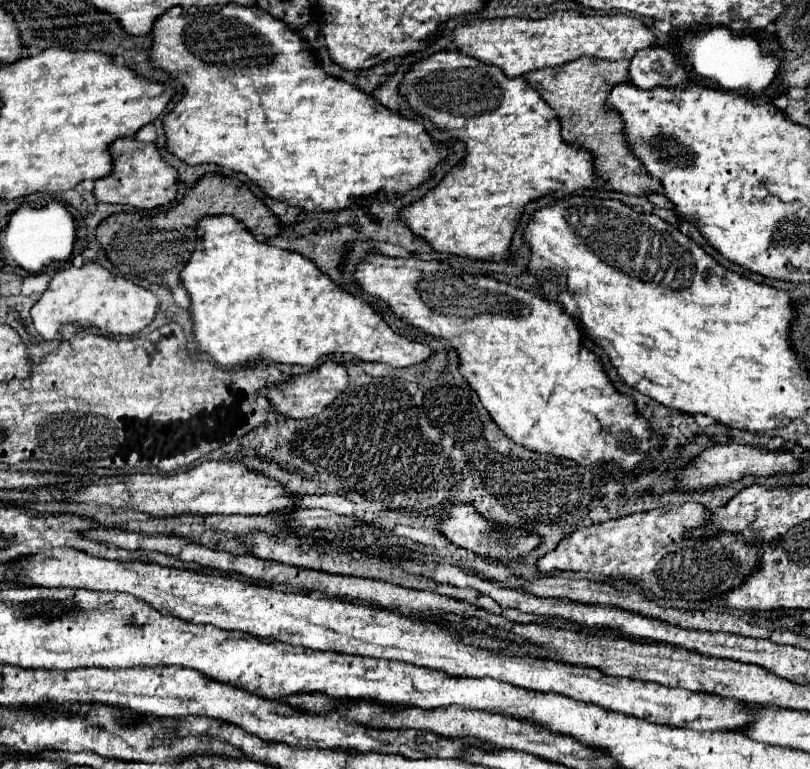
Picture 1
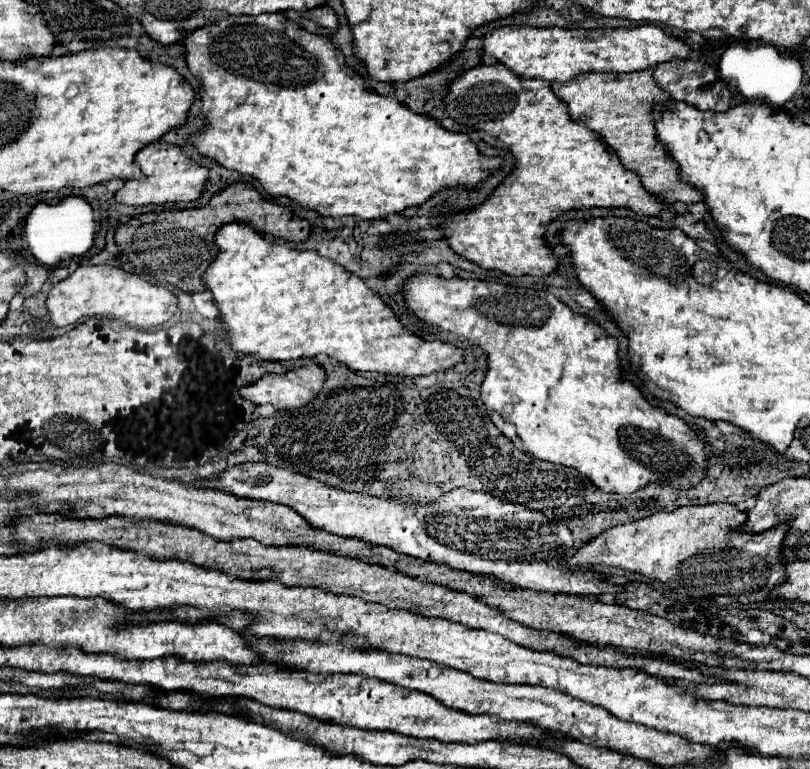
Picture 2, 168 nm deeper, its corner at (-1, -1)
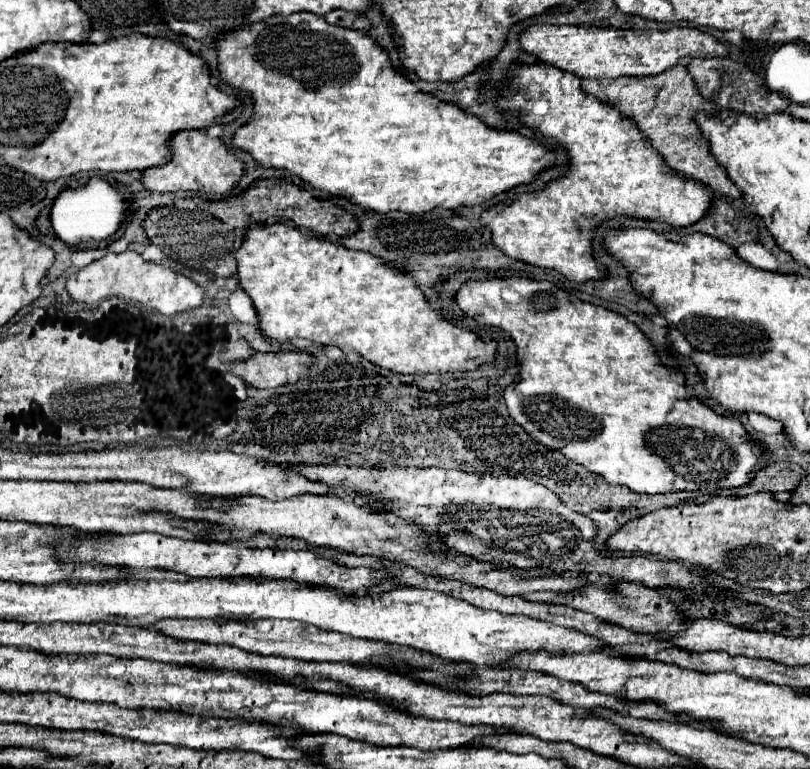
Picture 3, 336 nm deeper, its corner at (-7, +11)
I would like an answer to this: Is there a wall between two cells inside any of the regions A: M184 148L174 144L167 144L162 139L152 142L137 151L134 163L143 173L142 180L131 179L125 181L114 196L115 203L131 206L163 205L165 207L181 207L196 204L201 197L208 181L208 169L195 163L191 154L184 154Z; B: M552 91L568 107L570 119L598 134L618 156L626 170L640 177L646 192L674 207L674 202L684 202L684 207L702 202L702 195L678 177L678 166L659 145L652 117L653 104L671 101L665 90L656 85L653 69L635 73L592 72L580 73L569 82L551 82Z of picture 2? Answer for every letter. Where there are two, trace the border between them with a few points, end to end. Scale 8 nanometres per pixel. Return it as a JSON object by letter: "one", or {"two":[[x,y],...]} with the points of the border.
{"A":"one","B":"one"}

